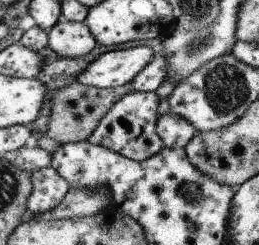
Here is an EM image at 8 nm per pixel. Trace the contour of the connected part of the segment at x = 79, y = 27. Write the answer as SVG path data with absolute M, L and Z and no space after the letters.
M62 19L46 32L45 43L57 57L65 59L86 56L97 45L85 24Z

